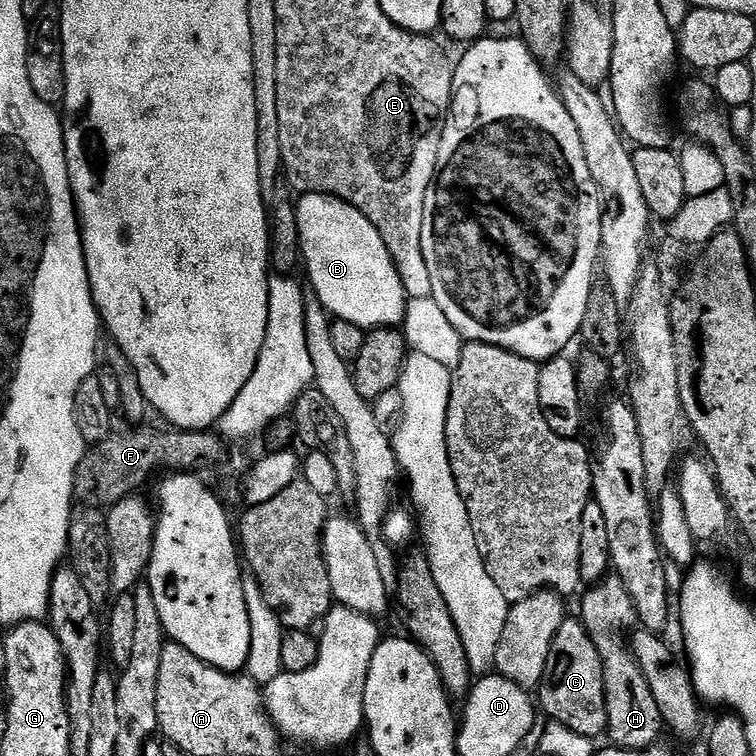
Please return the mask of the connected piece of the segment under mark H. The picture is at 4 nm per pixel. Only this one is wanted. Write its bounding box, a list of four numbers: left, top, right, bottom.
[578,574,662,753]

